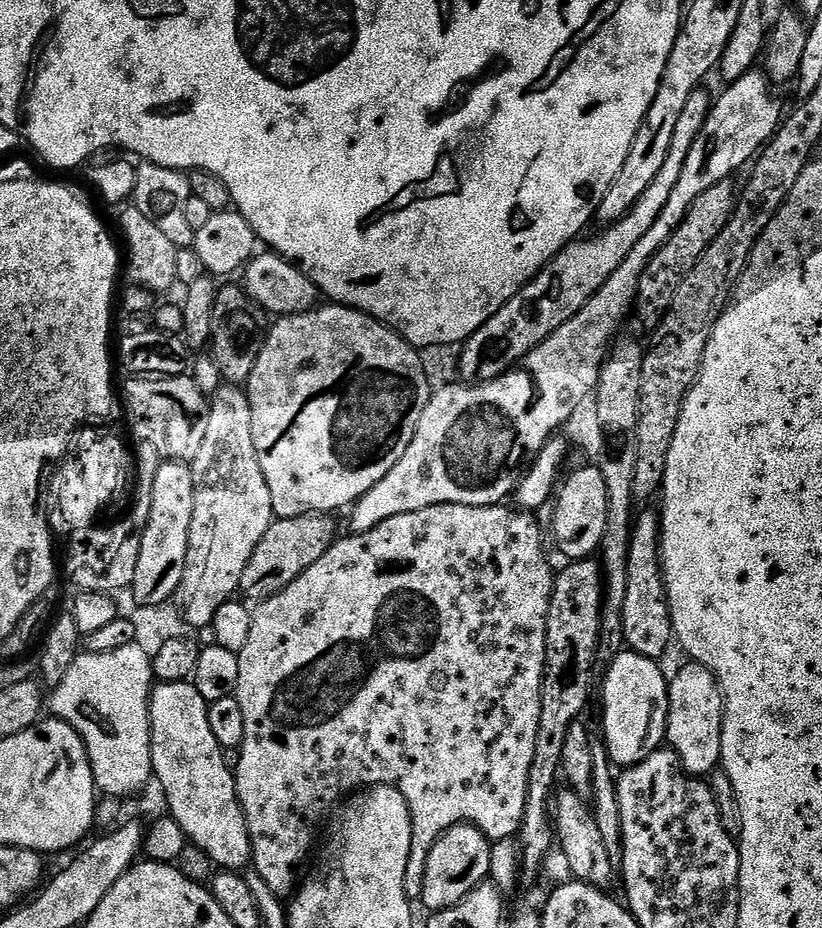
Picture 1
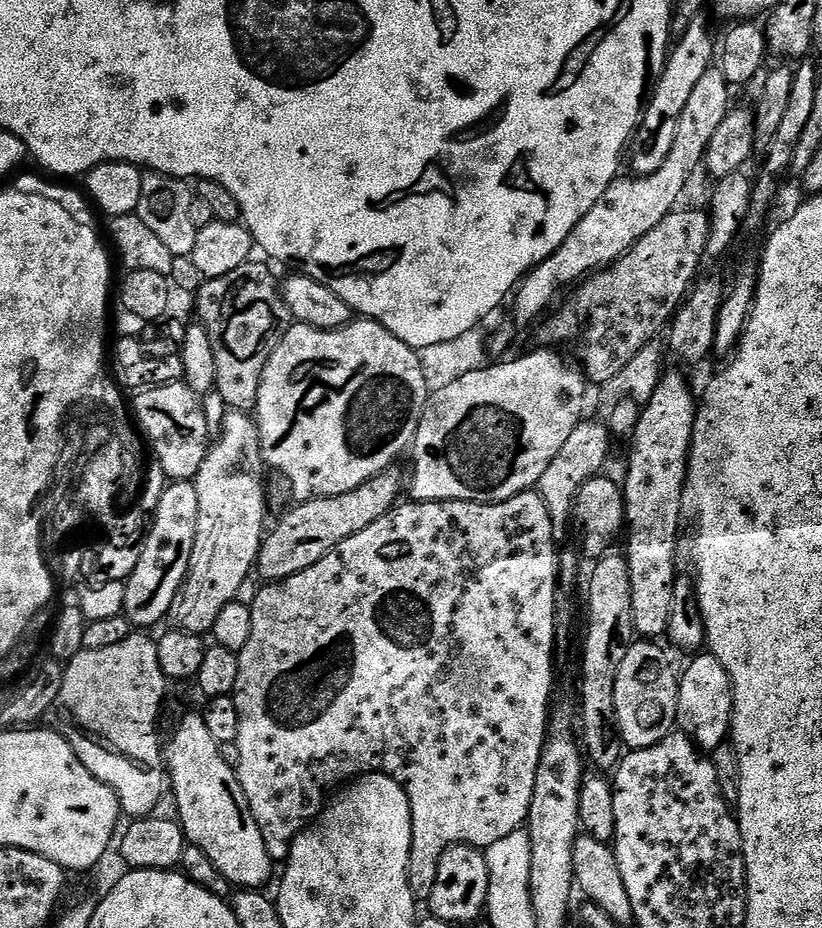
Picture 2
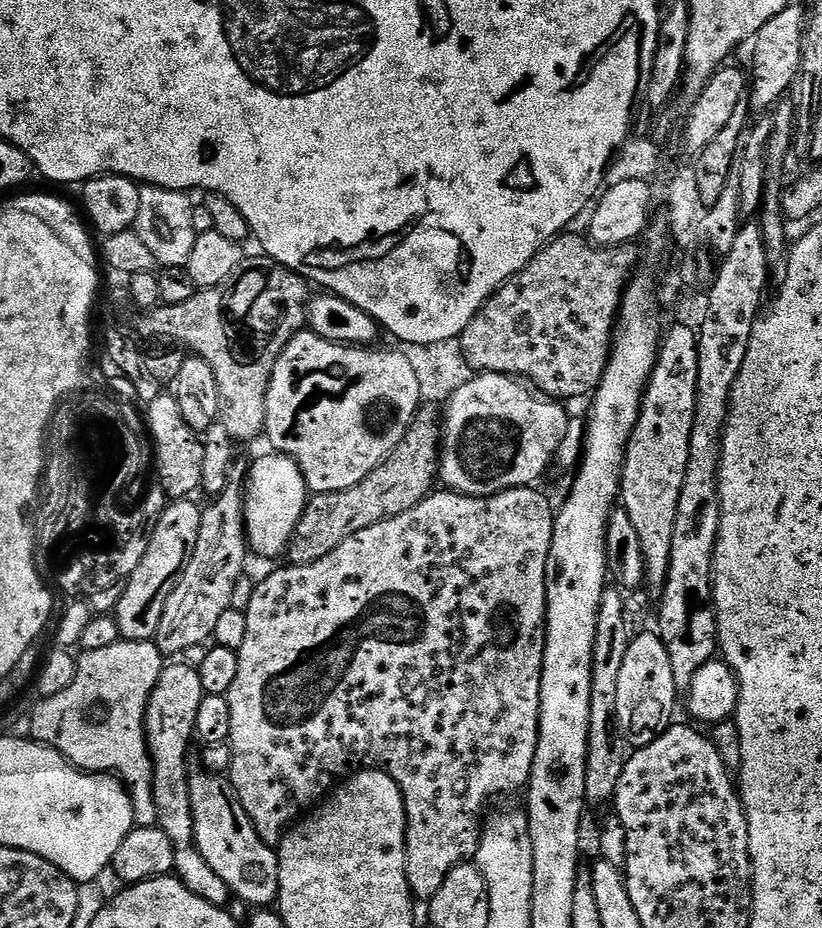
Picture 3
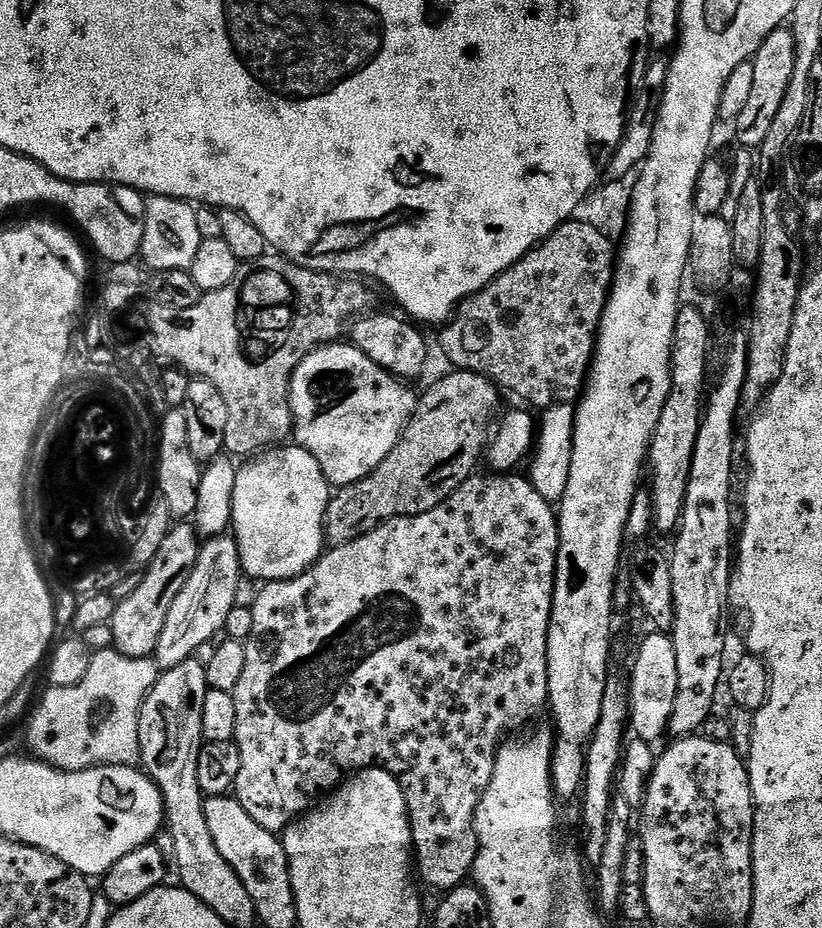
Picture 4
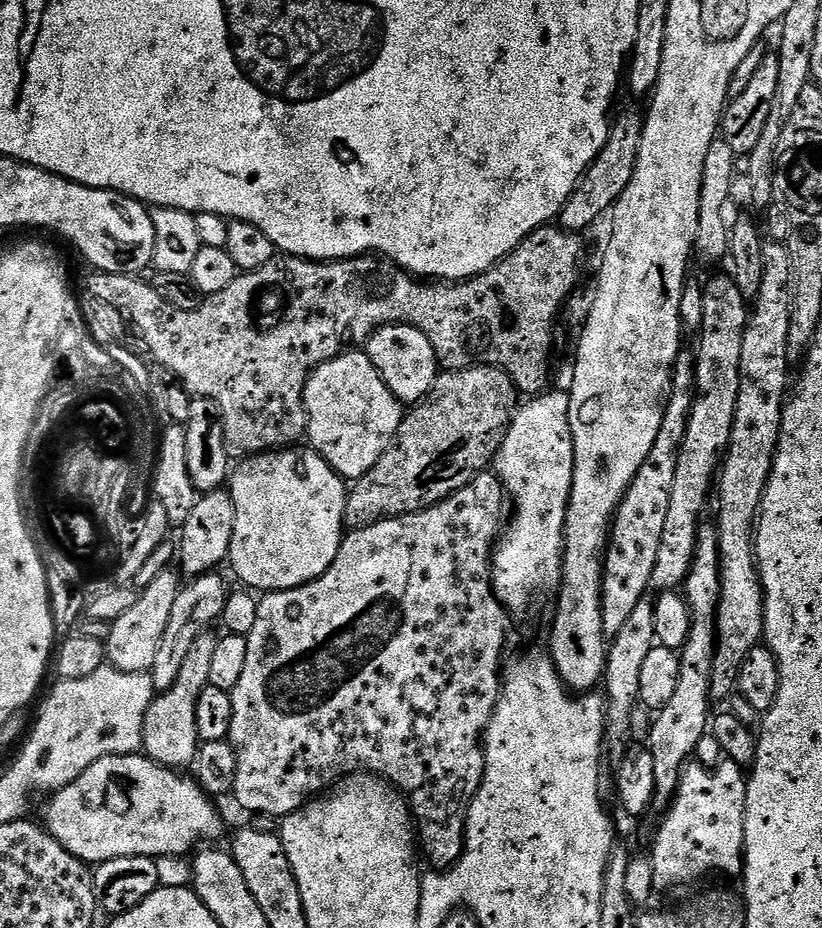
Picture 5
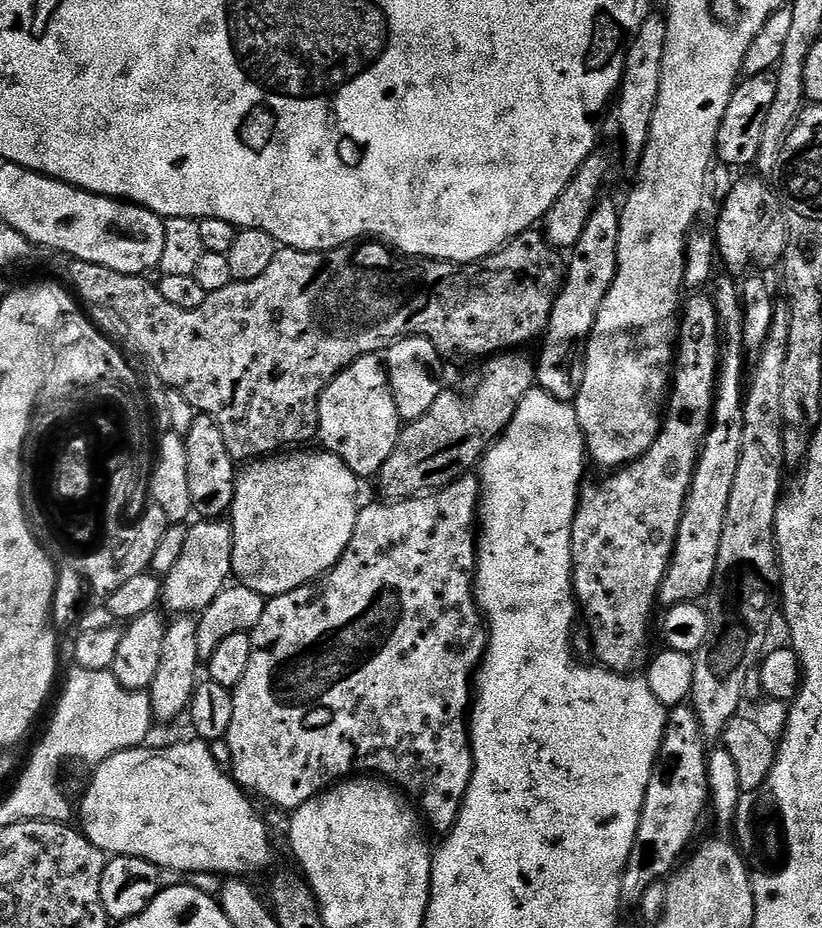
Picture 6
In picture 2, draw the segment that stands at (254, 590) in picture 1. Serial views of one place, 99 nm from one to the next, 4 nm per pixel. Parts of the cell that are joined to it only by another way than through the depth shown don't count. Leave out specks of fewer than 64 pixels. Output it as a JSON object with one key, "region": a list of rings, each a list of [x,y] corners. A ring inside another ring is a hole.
{"region":[[[396,466],[387,468],[346,494],[323,496],[292,506],[296,508],[290,509],[273,528],[271,525],[260,544],[255,571],[258,576],[260,572],[261,581],[275,582],[302,574],[302,570],[310,570],[314,562],[326,558],[326,554],[330,554],[334,546],[346,542],[346,538],[354,538],[354,534],[366,530],[366,526],[374,526],[374,522],[397,507],[401,499],[398,469]]]}

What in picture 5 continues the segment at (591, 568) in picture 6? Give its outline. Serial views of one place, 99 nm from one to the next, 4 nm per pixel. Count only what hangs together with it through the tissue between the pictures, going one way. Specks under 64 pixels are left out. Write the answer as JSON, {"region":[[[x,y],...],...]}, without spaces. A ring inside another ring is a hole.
{"region":[[[682,354],[676,359],[676,371],[672,377],[672,395],[668,398],[668,405],[662,418],[662,430],[658,430],[658,438],[646,458],[646,462],[638,470],[634,482],[626,490],[622,502],[612,518],[612,526],[608,533],[608,547],[604,549],[604,585],[600,591],[602,602],[604,634],[611,638],[622,630],[626,618],[630,618],[634,606],[645,599],[652,583],[654,562],[658,562],[658,546],[662,546],[662,530],[666,526],[666,513],[670,510],[670,490],[674,490],[674,476],[676,456],[679,454],[680,444],[687,432],[688,416],[691,414],[694,399],[693,388],[694,360],[691,355]]]}

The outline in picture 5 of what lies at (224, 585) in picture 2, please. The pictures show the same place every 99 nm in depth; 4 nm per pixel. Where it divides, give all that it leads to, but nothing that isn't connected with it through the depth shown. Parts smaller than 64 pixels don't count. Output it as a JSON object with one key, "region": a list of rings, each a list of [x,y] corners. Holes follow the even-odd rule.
{"region":[[[209,574],[195,577],[185,583],[178,594],[178,602],[174,602],[174,611],[170,613],[170,623],[166,625],[166,634],[162,637],[162,647],[158,650],[156,661],[150,673],[152,687],[157,693],[162,693],[182,674],[182,662],[190,646],[194,646],[194,638],[209,631],[215,620],[219,621],[224,614],[224,603],[227,602],[230,592],[224,589],[224,580],[220,574]]]}

